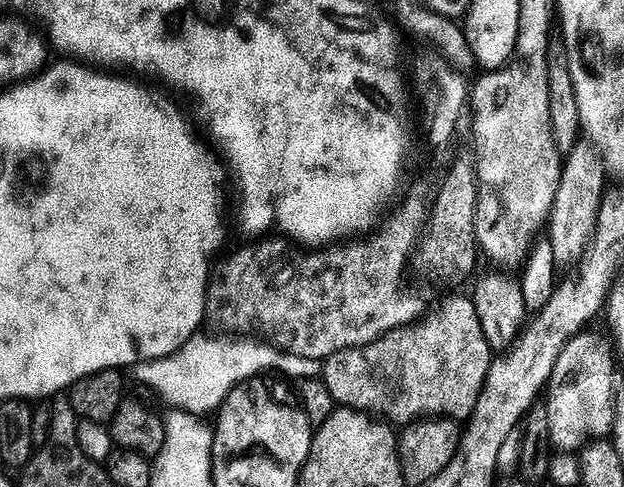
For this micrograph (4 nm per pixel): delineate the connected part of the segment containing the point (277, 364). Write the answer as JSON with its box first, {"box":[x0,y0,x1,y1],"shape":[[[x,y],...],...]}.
{"box":[132,336,323,416],"shape":[[[195,336],[167,358],[135,365],[132,373],[144,385],[151,386],[167,402],[167,407],[199,416],[207,416],[206,414],[210,413],[213,415],[239,382],[265,375],[265,370],[279,370],[280,373],[294,378],[293,380],[317,378],[321,375],[323,363],[311,358],[297,358],[291,354],[283,354],[273,346],[259,344],[254,340],[218,338]]]}

